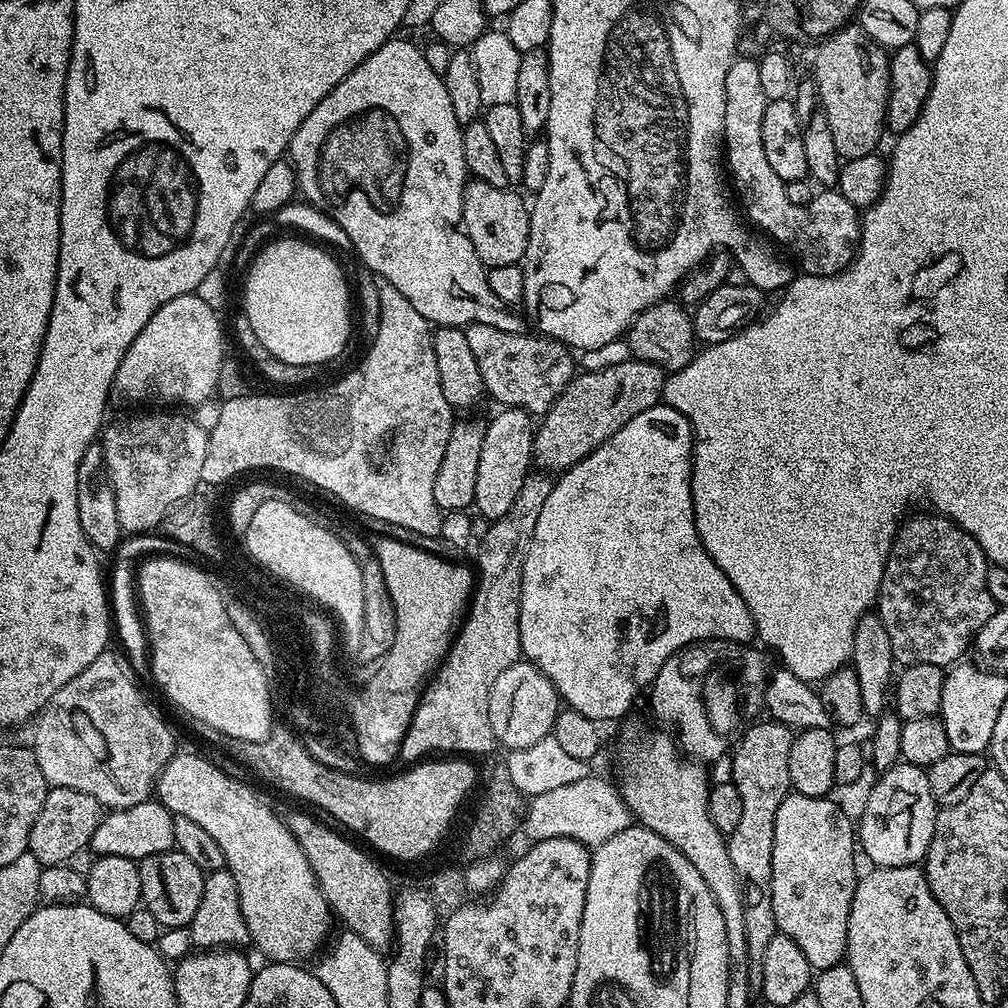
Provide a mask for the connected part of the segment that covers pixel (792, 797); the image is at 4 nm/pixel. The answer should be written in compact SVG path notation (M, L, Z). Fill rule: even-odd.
M793 791L778 806L778 818L774 818L774 862L772 863L772 905L774 906L774 918L777 929L783 935L794 938L798 942L798 950L806 954L806 962L810 962L813 970L823 970L841 963L845 959L848 950L848 919L850 918L850 906L854 898L854 890L858 879L856 872L856 856L858 857L858 832L854 827L854 820L847 816L838 805L828 796L803 796L801 792Z

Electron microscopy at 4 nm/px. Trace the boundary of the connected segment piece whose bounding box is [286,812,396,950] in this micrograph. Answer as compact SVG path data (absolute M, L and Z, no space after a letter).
M304 812L287 817L286 823L298 846L302 846L335 919L339 923L341 920L347 931L358 934L372 948L391 949L396 938L396 902L387 874L363 852L363 847L355 848L347 835L339 836L335 827L327 828L322 821Z

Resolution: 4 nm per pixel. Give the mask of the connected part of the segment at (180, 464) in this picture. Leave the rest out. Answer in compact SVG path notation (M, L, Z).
M148 410L145 416L132 416L129 420L109 423L102 432L104 450L104 471L108 485L114 494L114 506L118 510L118 522L128 534L148 534L159 529L160 514L168 509L168 504L192 488L196 481L200 464L204 458L204 445L208 442L208 432L196 424L191 415L175 416L172 410Z

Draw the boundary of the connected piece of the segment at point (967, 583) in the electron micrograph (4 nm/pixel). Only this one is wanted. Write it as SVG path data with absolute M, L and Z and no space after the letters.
M939 514L931 515L932 516L909 515L907 519L897 527L896 540L892 543L892 549L890 550L888 561L886 562L886 570L882 574L882 582L880 583L878 614L882 618L882 626L886 626L886 635L890 638L890 646L894 646L896 664L900 666L907 666L909 664L933 664L939 668L944 668L945 666L955 665L957 661L963 657L960 655L962 655L967 648L969 651L970 645L976 639L978 630L982 630L982 626L986 626L986 622L990 622L990 618L996 613L998 607L994 602L994 598L990 598L990 590L986 590L986 574L988 573L990 565L987 556L984 555L982 546L978 546L978 542L973 536L966 534L966 530L962 530L953 520L948 519L947 516Z

